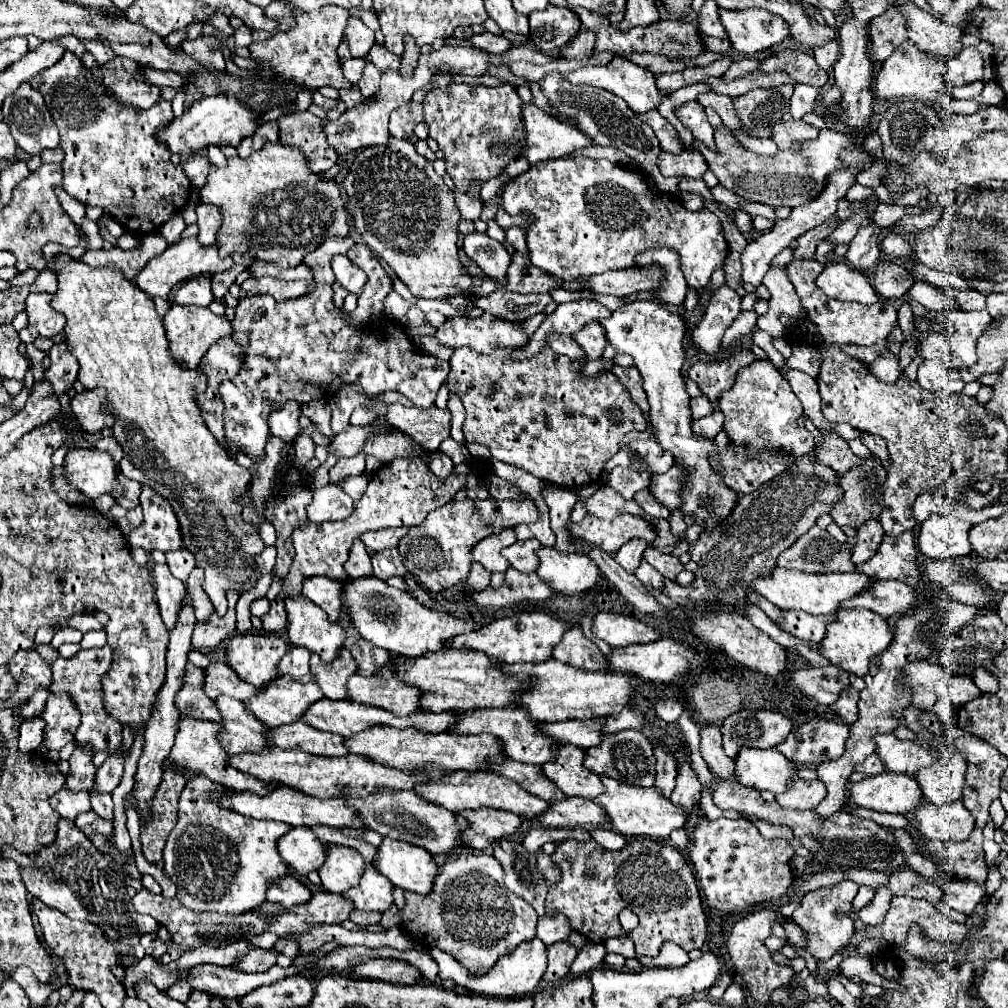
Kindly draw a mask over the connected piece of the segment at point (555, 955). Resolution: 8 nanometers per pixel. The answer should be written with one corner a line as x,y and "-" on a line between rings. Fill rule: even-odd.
558,941
554,945
548,945
546,951
548,951
548,969
542,979
556,983
558,979
564,979
568,975
570,965
578,955
578,951
570,941

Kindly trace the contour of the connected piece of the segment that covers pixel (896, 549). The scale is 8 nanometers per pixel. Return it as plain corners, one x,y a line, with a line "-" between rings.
914,529
898,537
884,535
876,555
870,557
866,563
856,565
856,569
874,579
898,579
910,587
918,587
924,577
918,565
914,539
916,539

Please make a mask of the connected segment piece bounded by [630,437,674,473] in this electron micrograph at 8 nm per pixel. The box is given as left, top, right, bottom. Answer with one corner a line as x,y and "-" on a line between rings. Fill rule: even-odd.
648,439
648,441
632,441
630,443
632,449
636,449
648,463
652,473
664,473
674,465
674,459
670,457
668,451
664,451
656,439

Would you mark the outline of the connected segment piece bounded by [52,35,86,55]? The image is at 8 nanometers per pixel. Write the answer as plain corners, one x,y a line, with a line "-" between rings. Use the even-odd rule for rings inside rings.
72,35
68,37
60,37
60,39
52,39
52,43
62,43
62,47
66,47
68,51
74,51
74,55
82,55
86,49
84,49
84,43

